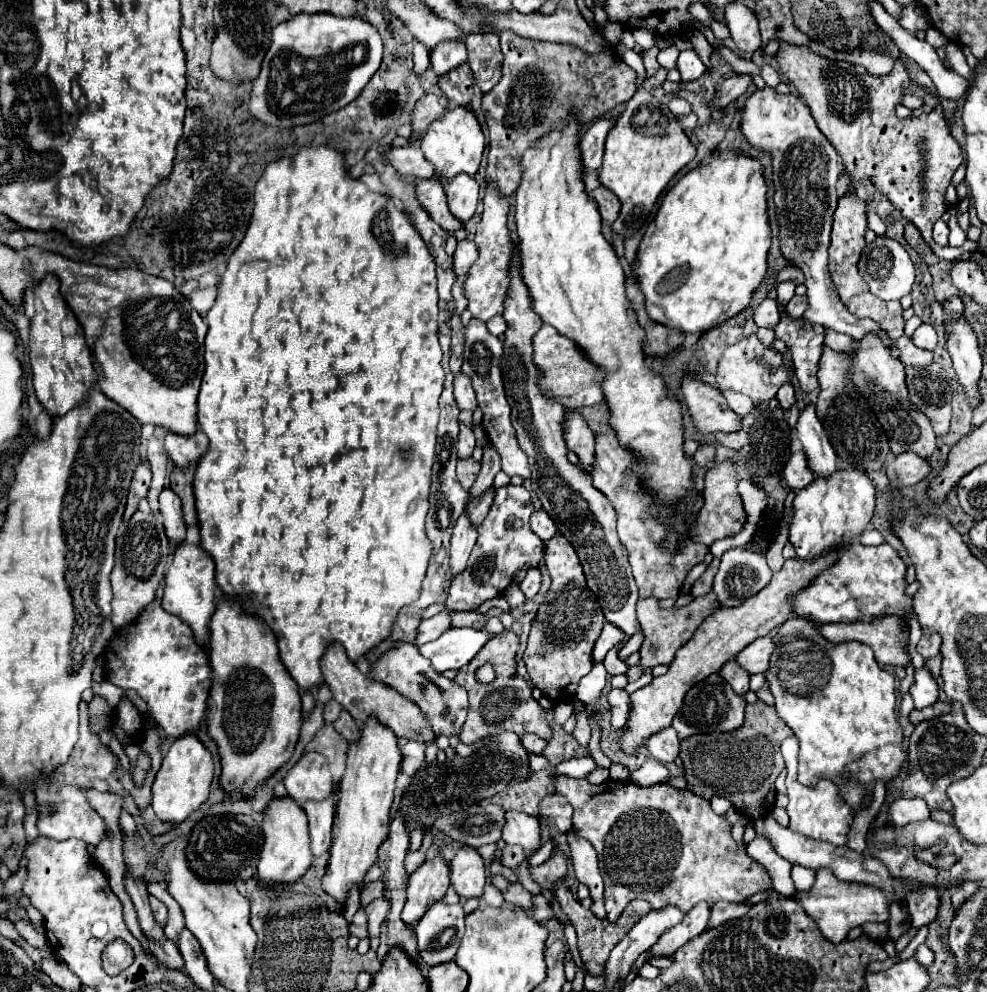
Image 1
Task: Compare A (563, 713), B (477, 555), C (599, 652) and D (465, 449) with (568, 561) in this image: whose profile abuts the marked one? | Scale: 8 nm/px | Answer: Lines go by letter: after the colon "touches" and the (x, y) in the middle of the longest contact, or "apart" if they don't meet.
A: touches (563, 701)
B: touches (544, 551)
C: touches (595, 642)
D: apart

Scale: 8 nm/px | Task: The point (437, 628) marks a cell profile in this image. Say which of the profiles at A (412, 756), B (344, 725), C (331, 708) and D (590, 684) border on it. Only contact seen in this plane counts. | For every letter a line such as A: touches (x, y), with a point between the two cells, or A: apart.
A: apart
B: apart
C: apart
D: apart

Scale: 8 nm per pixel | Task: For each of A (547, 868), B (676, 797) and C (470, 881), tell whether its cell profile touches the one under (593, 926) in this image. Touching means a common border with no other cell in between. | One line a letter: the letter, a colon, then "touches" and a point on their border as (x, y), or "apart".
A: touches (554, 887)
B: touches (628, 904)
C: apart

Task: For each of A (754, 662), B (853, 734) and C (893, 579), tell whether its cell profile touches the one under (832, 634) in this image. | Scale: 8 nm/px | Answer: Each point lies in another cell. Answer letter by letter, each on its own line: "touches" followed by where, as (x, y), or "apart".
A: apart
B: touches (850, 641)
C: touches (860, 620)

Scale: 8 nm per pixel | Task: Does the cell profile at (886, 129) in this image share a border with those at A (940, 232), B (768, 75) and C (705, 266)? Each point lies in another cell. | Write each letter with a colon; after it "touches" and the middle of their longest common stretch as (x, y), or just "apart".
A: touches (932, 235)
B: touches (779, 73)
C: apart

